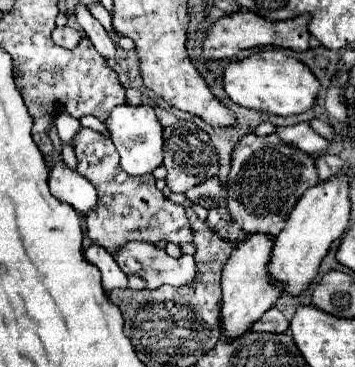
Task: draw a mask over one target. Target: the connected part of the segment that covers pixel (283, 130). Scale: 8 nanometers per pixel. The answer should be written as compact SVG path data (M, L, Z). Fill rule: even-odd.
M307 122L295 124L295 126L279 126L275 132L279 138L283 138L283 142L287 142L307 154L325 152L329 146L329 142L323 136L319 136L317 132L313 132L313 128Z

